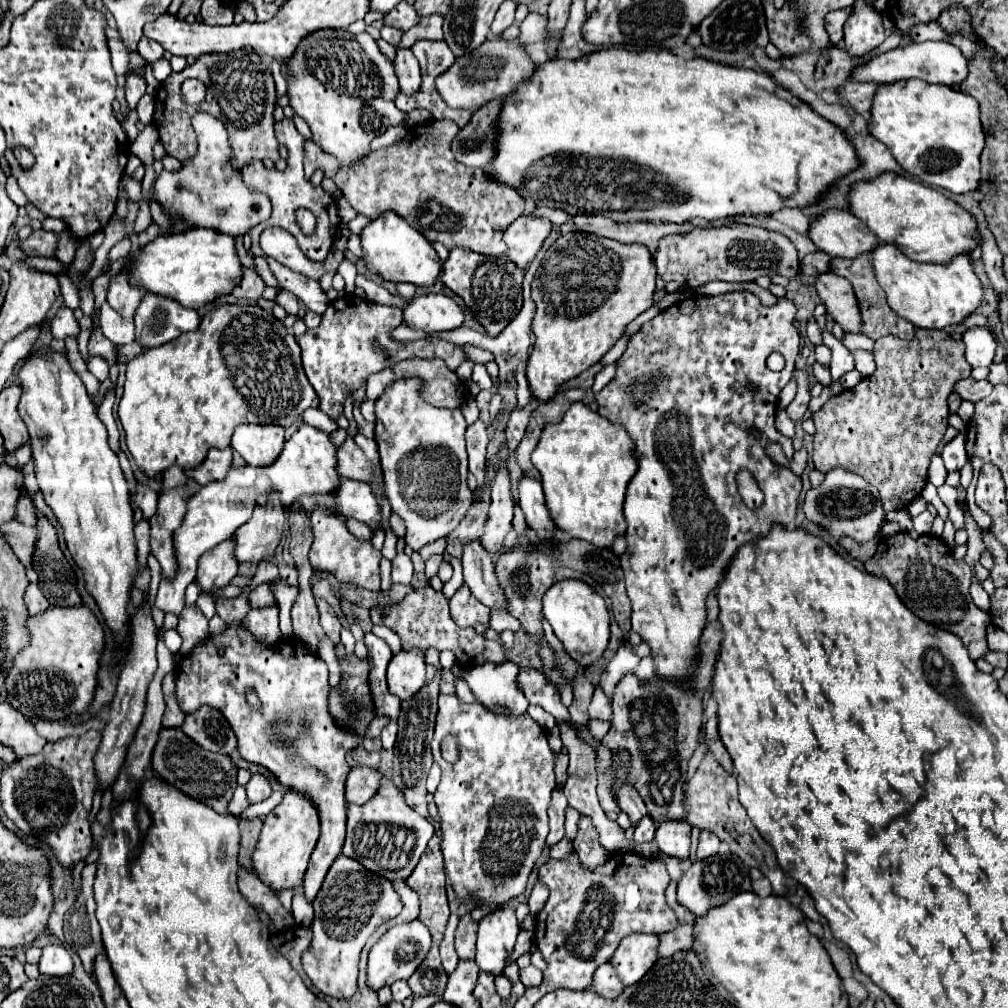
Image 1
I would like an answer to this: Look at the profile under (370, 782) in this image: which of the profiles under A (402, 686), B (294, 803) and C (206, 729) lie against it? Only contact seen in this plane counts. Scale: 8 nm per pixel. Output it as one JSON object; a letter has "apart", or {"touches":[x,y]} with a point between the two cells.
{"A":"apart","B":"apart","C":"apart"}

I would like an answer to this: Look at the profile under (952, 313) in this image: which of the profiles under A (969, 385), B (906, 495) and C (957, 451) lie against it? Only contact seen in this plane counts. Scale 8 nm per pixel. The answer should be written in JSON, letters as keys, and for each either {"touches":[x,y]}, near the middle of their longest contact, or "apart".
{"A":"apart","B":{"touches":[931,329]},"C":"apart"}

